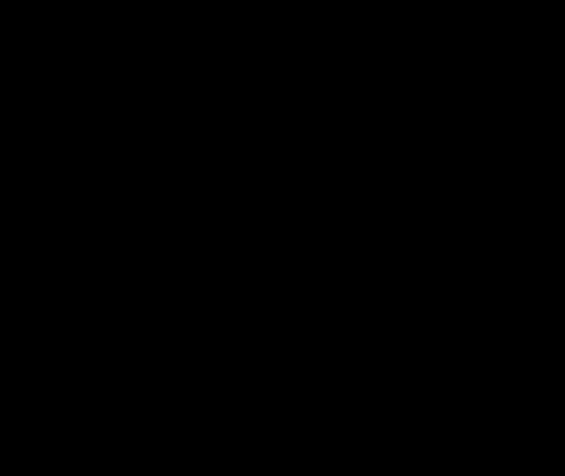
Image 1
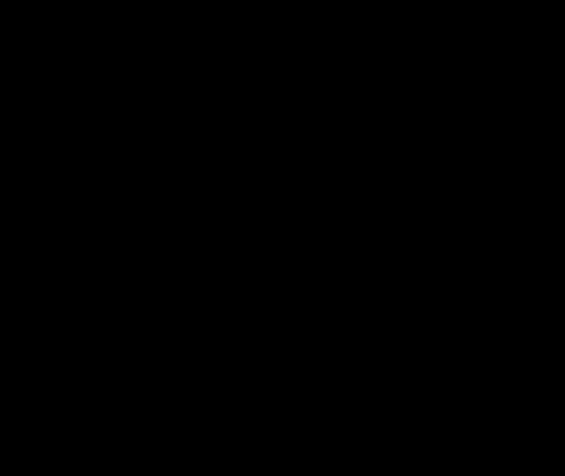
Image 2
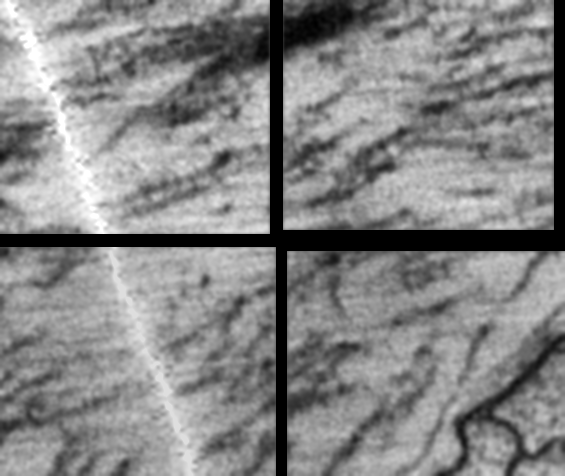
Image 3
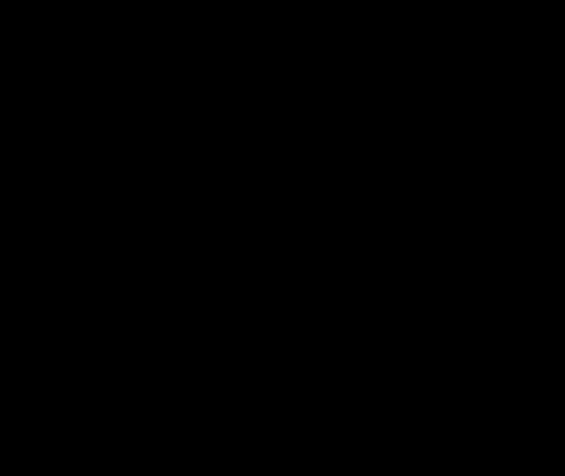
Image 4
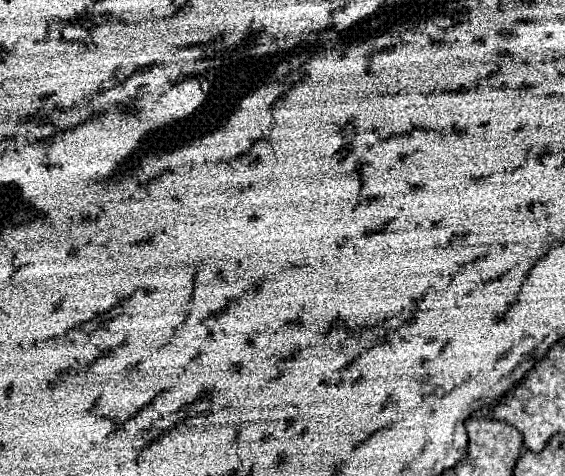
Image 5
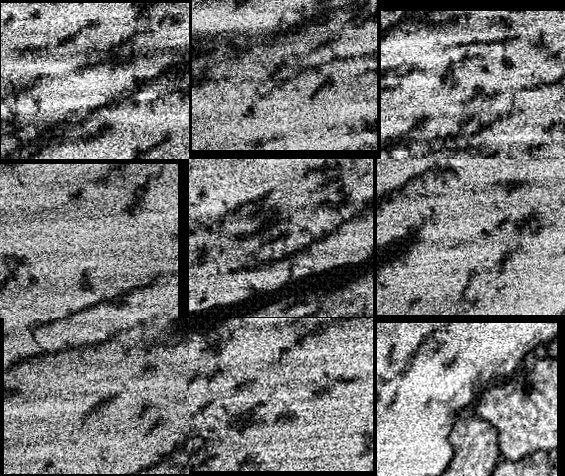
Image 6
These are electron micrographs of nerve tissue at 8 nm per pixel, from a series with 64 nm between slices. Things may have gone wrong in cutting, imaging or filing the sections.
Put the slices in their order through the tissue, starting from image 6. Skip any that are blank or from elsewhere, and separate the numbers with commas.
6, 3, 5

